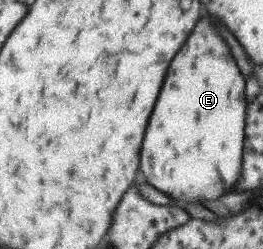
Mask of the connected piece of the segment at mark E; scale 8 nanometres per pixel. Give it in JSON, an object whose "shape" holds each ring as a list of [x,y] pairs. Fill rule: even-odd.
{"shape":[[[206,16],[206,18],[198,19],[196,26],[192,28],[190,36],[184,40],[182,48],[176,51],[176,55],[172,58],[170,66],[168,66],[168,74],[164,76],[164,82],[162,82],[162,88],[160,88],[160,94],[158,94],[158,100],[154,104],[154,110],[150,114],[150,120],[148,120],[148,126],[146,126],[146,132],[144,132],[144,140],[142,140],[142,146],[139,153],[139,177],[143,182],[150,184],[156,188],[156,190],[162,193],[168,194],[175,199],[174,206],[184,207],[185,203],[197,203],[204,199],[204,201],[214,200],[223,194],[230,193],[232,187],[238,183],[237,177],[239,176],[239,169],[241,168],[241,153],[243,144],[243,130],[244,119],[246,116],[246,101],[244,94],[245,79],[240,74],[238,65],[234,62],[234,57],[224,41],[224,37],[220,36],[218,30],[214,28],[212,20]]]}

